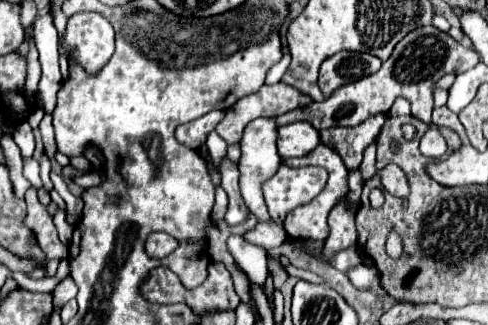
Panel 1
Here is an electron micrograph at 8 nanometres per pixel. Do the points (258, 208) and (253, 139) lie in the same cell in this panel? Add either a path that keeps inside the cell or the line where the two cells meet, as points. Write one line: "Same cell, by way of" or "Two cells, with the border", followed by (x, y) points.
Same cell, by way of (255, 174)

